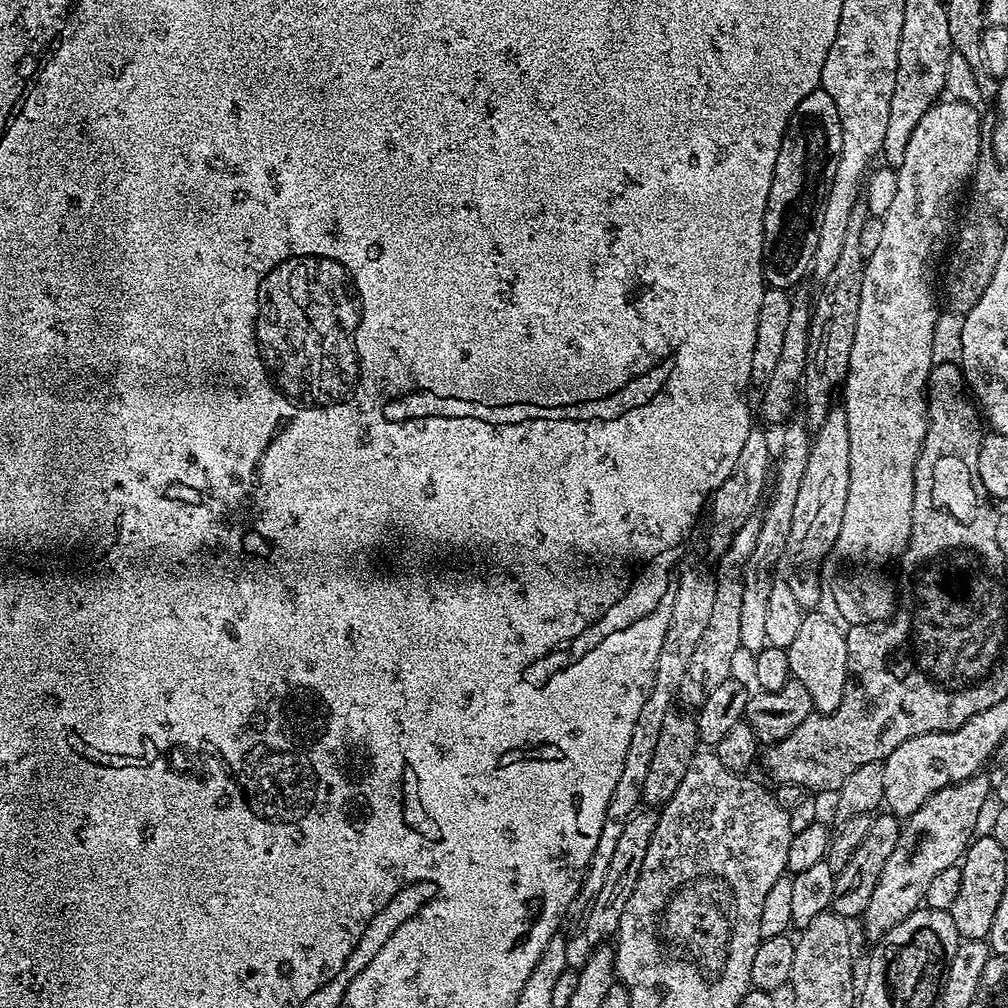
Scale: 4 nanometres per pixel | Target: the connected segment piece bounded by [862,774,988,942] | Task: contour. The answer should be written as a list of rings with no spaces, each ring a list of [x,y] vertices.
[[[977,774],[969,780],[938,790],[938,794],[931,796],[913,816],[903,821],[898,846],[894,846],[894,851],[886,858],[886,866],[882,866],[882,874],[874,886],[874,894],[870,894],[870,902],[862,917],[869,941],[880,940],[890,929],[898,926],[898,922],[921,907],[926,889],[934,877],[941,870],[946,870],[946,866],[961,863],[977,831],[976,823],[987,800],[988,780],[984,774]]]

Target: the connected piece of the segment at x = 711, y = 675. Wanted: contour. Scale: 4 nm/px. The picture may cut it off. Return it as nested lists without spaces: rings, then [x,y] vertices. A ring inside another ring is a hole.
[[[749,519],[739,525],[736,532],[727,541],[723,552],[719,553],[716,573],[716,589],[714,590],[714,606],[708,619],[706,630],[702,630],[702,638],[698,638],[698,646],[694,654],[690,654],[690,666],[686,666],[686,674],[682,674],[679,699],[684,699],[692,706],[698,706],[706,698],[710,698],[710,690],[718,686],[723,680],[729,679],[732,663],[736,660],[736,652],[741,651],[738,638],[740,616],[742,614],[742,578],[746,570],[746,562],[750,562],[750,553],[754,550],[754,542],[758,542],[760,521]]]

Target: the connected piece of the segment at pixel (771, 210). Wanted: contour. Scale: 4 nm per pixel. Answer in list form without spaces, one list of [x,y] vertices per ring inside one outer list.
[[[818,87],[810,94],[806,94],[806,98],[802,98],[802,102],[798,102],[798,106],[788,123],[788,129],[784,132],[782,146],[778,150],[778,162],[774,166],[774,178],[770,182],[770,194],[768,195],[768,205],[764,215],[764,283],[767,287],[792,290],[792,287],[804,275],[809,275],[812,259],[814,258],[814,250],[818,250],[818,230],[822,230],[822,214],[826,210],[826,194],[830,194],[830,182],[834,182],[834,174],[838,171],[838,158],[841,154],[842,122],[838,118],[838,106],[834,106],[834,98],[830,98],[830,94],[826,94],[824,88]]]

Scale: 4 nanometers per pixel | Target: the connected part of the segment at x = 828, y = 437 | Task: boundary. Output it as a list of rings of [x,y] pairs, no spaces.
[[[833,406],[826,414],[826,422],[815,429],[810,454],[806,462],[806,474],[798,489],[794,505],[794,519],[790,526],[790,538],[786,538],[786,550],[778,565],[779,579],[790,586],[798,606],[806,610],[817,607],[820,600],[820,567],[832,554],[838,530],[842,530],[842,514],[846,514],[846,498],[850,490],[850,430],[843,406]]]

